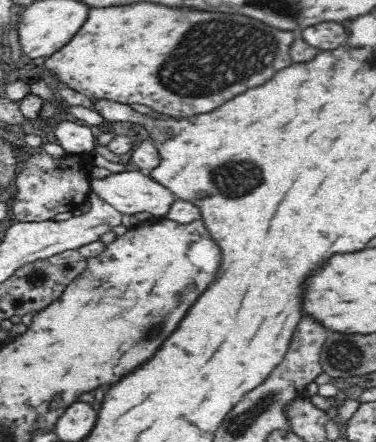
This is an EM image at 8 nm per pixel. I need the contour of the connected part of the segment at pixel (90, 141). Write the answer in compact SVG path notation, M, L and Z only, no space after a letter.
M53 120L50 124L55 127L53 132L66 153L81 154L94 150L96 138L89 126L77 125L67 120Z

